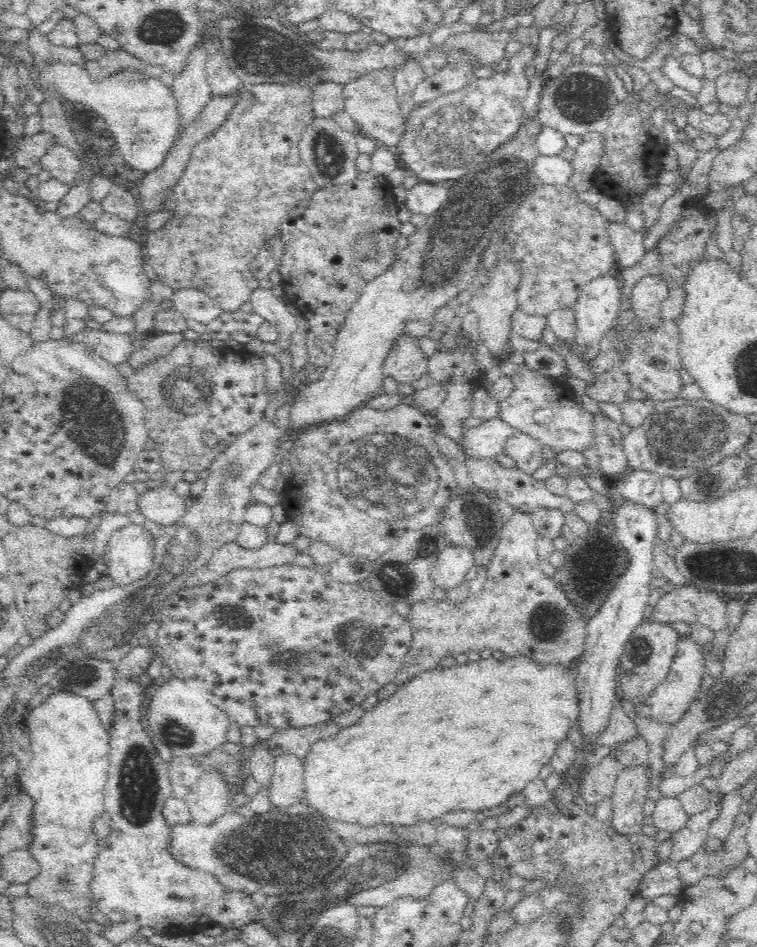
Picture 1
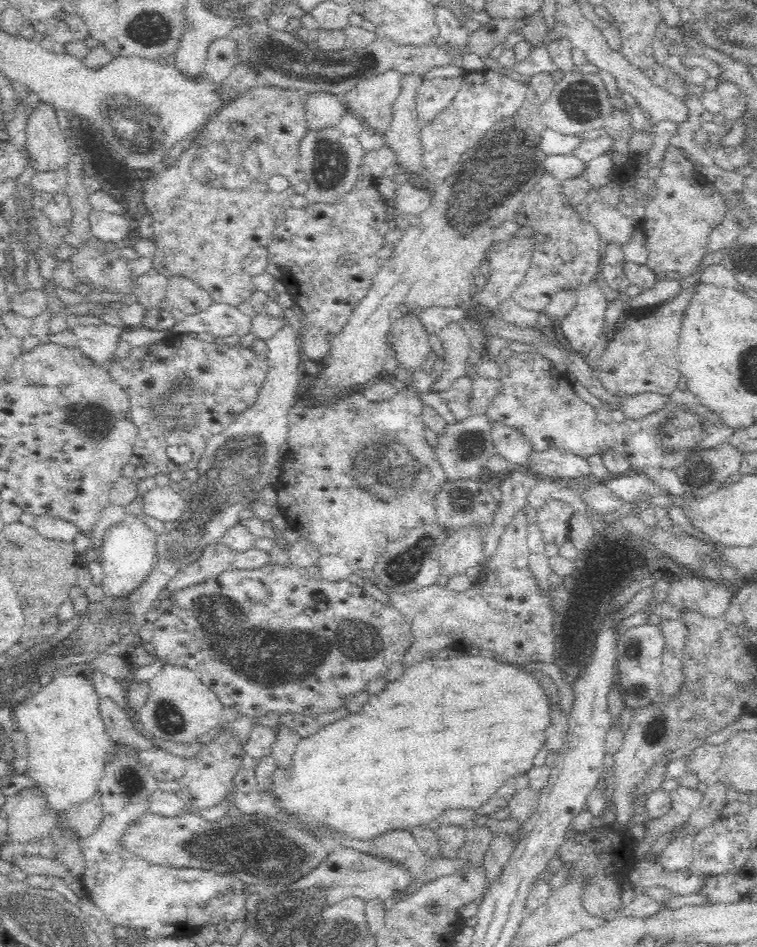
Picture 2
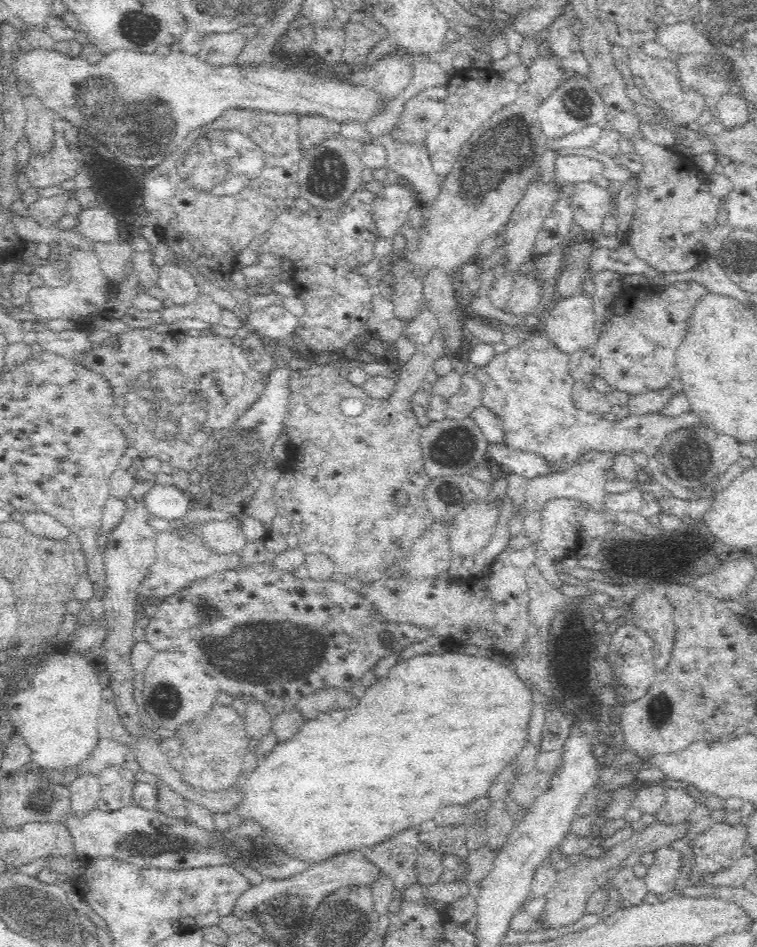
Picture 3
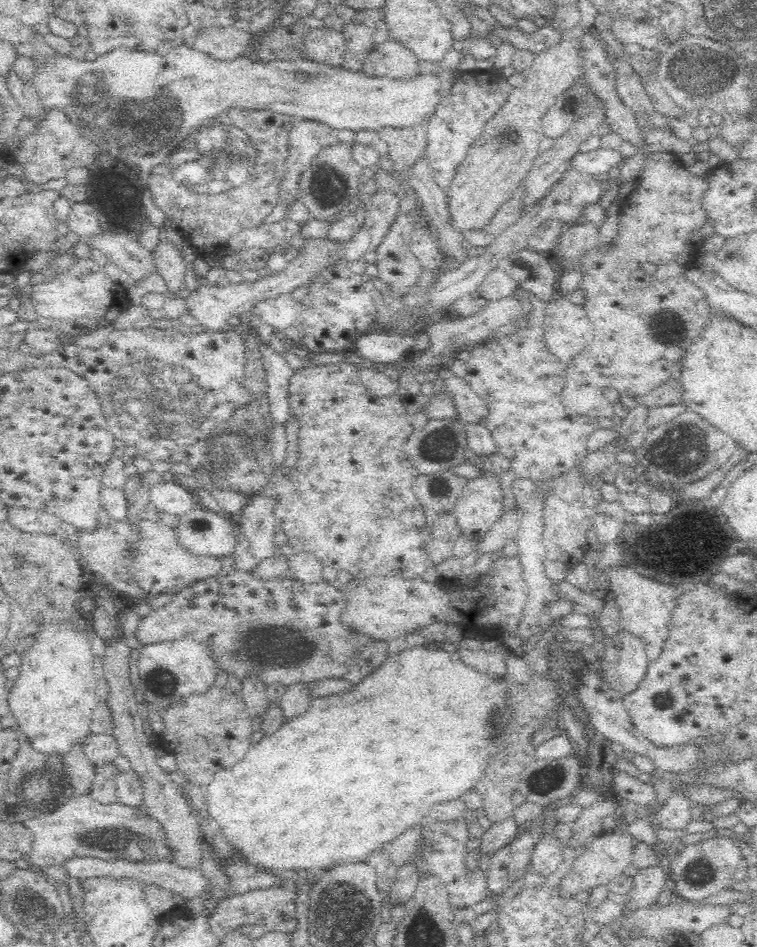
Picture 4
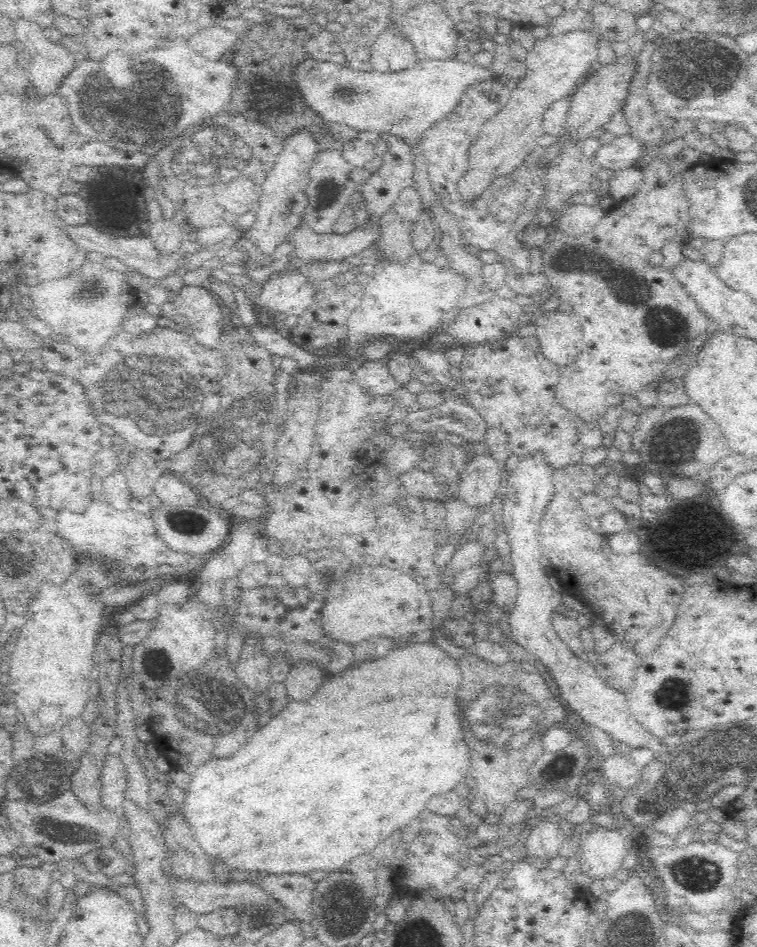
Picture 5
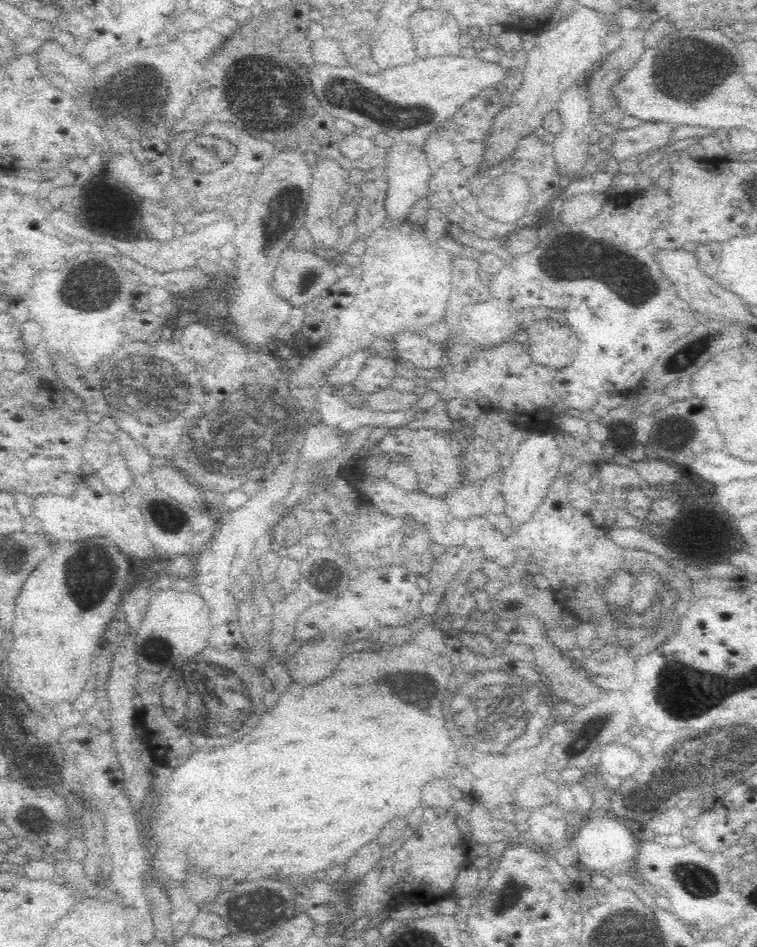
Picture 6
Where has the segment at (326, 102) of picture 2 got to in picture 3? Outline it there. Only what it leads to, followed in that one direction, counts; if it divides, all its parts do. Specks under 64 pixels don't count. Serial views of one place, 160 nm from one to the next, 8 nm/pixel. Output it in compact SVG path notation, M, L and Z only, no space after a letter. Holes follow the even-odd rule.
M302 116L298 120L300 150L304 155L308 154L307 150L340 136L340 132L341 127L338 122L331 122L322 116Z

